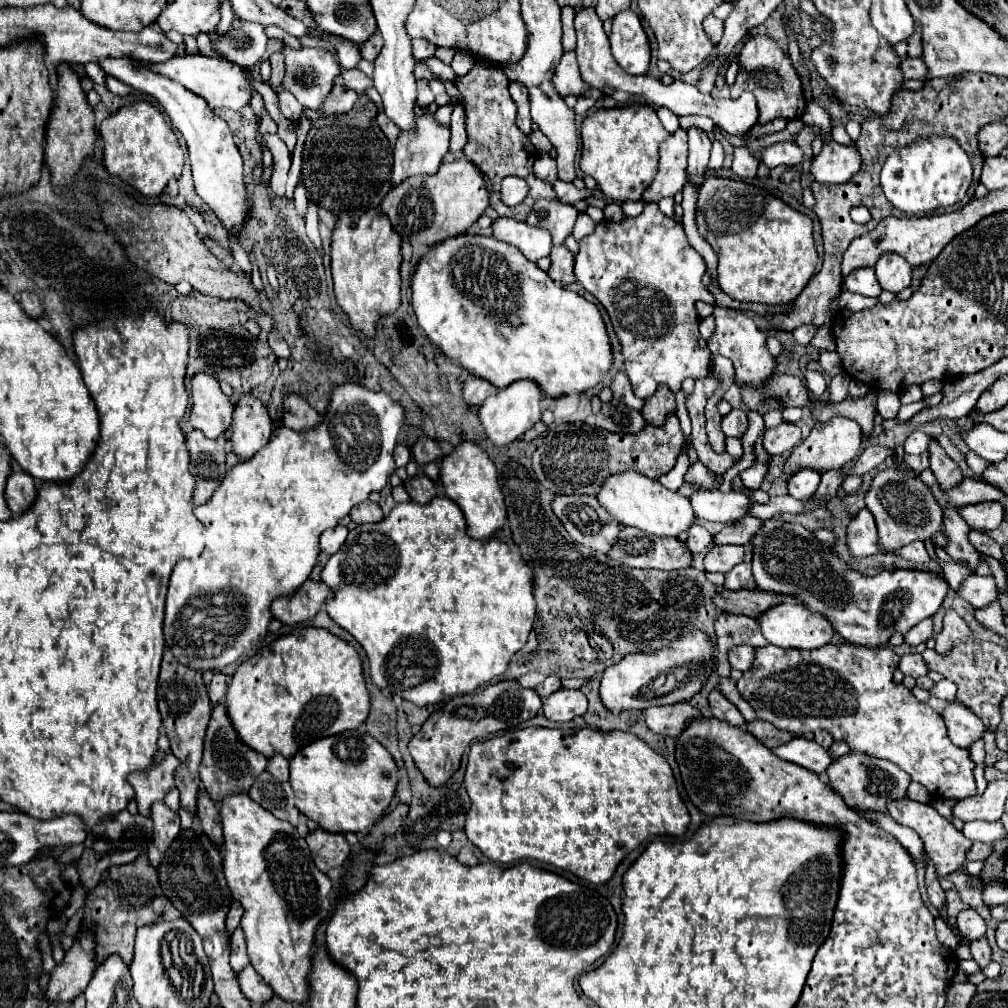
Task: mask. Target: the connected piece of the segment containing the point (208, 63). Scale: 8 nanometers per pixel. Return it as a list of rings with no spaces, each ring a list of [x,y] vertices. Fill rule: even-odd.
[[[184,55],[184,57],[172,57],[166,63],[142,63],[148,69],[180,83],[182,87],[190,89],[192,93],[206,99],[210,109],[242,109],[246,103],[250,103],[250,83],[244,79],[244,73],[238,65],[228,63],[224,59],[212,59],[204,55]]]

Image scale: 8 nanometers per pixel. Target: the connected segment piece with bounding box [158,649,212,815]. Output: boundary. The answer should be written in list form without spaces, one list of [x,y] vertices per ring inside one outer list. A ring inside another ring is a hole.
[[[166,649],[164,657],[162,657],[162,671],[160,671],[160,679],[158,679],[158,709],[162,715],[164,731],[170,737],[170,745],[172,745],[170,749],[172,749],[174,757],[178,757],[182,763],[180,773],[176,773],[176,789],[180,791],[180,805],[188,813],[194,815],[198,793],[200,793],[198,765],[202,761],[204,737],[206,737],[206,727],[210,721],[212,705],[210,705],[206,687],[202,683],[202,673],[180,665],[172,657],[170,649]]]

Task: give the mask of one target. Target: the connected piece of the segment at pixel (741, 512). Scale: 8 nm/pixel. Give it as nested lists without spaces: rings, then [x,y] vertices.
[[[696,491],[690,497],[690,505],[698,519],[720,523],[736,523],[738,519],[746,517],[750,503],[750,499],[736,491]]]

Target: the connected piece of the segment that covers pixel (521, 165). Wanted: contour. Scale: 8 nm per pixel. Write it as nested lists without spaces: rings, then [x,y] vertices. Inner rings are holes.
[[[474,65],[466,75],[454,79],[454,87],[458,89],[458,93],[462,95],[464,101],[464,109],[466,109],[466,133],[468,133],[468,143],[464,145],[464,155],[474,161],[486,175],[486,179],[492,181],[494,191],[490,193],[490,207],[498,211],[500,217],[512,217],[516,221],[526,221],[532,205],[538,199],[552,199],[556,197],[556,193],[552,191],[552,187],[540,179],[536,179],[534,175],[534,159],[538,157],[538,151],[534,149],[532,141],[528,139],[528,135],[524,135],[518,127],[516,127],[516,103],[510,97],[508,91],[508,77],[504,75],[502,69],[492,69],[492,67],[484,67],[484,65]],[[488,145],[506,145],[504,149],[498,149],[496,153],[488,155]],[[506,175],[516,175],[526,179],[530,191],[526,197],[526,203],[516,205],[516,207],[506,207],[500,201],[500,183]]]

